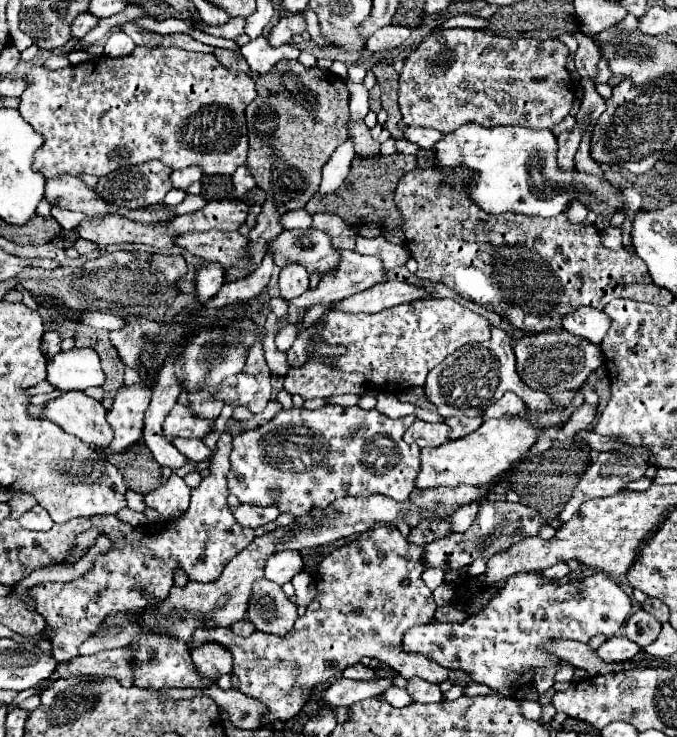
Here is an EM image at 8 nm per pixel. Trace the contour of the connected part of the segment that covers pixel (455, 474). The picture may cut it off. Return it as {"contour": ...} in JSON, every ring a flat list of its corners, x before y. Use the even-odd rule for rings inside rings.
{"contour":[[525,417,485,419,481,427,461,439,449,441,437,449,421,449,421,469,415,481,417,489,459,487,459,485,489,485,509,471,535,443,537,427]]}

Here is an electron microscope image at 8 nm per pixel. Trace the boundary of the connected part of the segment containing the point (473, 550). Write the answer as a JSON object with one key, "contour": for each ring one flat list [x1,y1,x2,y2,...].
{"contour":[[481,501,479,503,479,513,473,525,457,535,451,533,449,537,441,537,429,545,425,545,425,565,427,567,441,567,441,569,461,569,471,565,479,557,493,557,501,553,503,549,509,549,511,545,519,543,525,537,535,537,539,535,539,529,545,525,545,519,539,525,539,519,543,519,535,509,529,509,527,505,521,503,509,503,509,501]]}

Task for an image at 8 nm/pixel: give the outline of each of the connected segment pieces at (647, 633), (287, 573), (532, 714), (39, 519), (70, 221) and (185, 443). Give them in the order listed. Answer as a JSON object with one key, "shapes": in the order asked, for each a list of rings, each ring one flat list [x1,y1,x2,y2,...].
{"shapes":[[[637,609,625,625,625,637,629,641,637,643,641,649,645,649,649,643,653,643,657,639,659,631,661,631,661,623,643,609]],[[281,551,269,557,265,565,265,579,283,586,289,583,293,575,297,575,301,569,303,569,303,561,301,561,299,551]],[[521,701,521,711,527,719,533,719,533,721,541,719,541,705,537,701]],[[41,505,31,507,27,513,23,513,19,517,19,521,25,529,31,529,31,531,49,531,53,527,53,521,51,521,49,513]],[[53,205,51,215,53,215,53,219,55,219,65,231,73,231,83,219,89,219,89,217,83,215,83,213,73,213,73,211,67,211,67,209,59,209,57,205]],[[175,439,173,445,189,459,189,461,209,461,211,459,211,449,201,441,201,439]]]}

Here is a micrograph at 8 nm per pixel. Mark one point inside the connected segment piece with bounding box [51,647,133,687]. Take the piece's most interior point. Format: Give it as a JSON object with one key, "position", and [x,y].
{"position":[115,663]}

